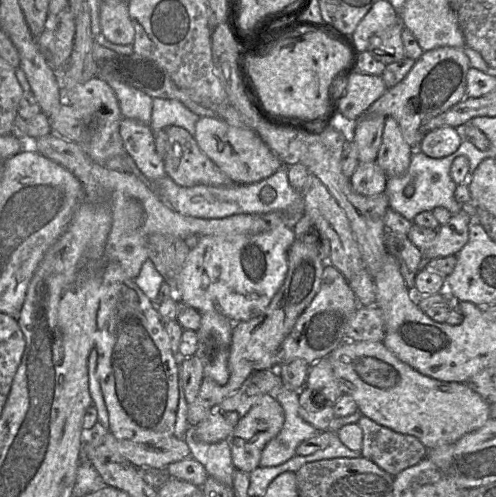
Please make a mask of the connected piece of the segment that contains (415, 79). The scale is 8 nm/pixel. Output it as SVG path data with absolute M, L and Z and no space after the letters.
M445 46L425 51L415 61L407 76L396 86L388 88L368 108L365 115L379 114L393 117L412 152L420 150L422 137L425 134L423 125L466 97L467 72L470 67L470 60L464 49Z

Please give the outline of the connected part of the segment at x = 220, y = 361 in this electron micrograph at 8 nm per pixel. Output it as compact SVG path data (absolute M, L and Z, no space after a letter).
M215 312L201 313L200 328L196 331L198 345L195 356L203 366L204 377L223 386L229 380L228 358L234 323Z

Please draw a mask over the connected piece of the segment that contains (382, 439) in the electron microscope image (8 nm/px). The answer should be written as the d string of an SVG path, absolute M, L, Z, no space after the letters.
M364 415L357 424L363 431L361 455L393 477L427 455L428 449L414 436L395 432Z

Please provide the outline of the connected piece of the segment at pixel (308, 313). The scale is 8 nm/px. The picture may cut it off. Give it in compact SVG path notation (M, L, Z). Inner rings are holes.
M326 264L320 289L310 305L296 321L292 331L283 341L278 353L278 365L294 360L304 360L312 365L327 357L346 340L346 326L360 306L343 274L333 265Z

